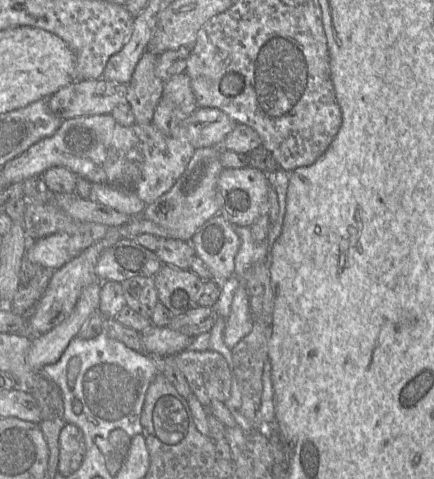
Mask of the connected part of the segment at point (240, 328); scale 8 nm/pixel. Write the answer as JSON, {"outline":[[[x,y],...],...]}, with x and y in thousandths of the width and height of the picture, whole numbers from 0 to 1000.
{"outline":[[[553,578],[514,697],[518,720],[535,731],[558,706],[578,693],[581,681],[567,589]]]}

